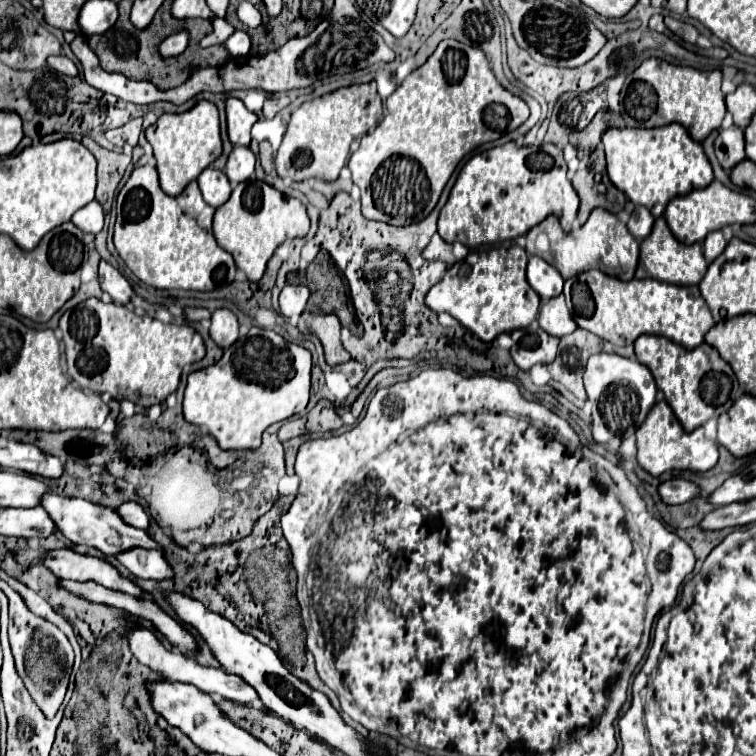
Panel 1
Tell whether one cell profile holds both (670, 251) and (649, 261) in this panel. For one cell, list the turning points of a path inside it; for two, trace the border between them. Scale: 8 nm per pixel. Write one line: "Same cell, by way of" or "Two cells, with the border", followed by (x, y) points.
Same cell, by way of (658, 258)

